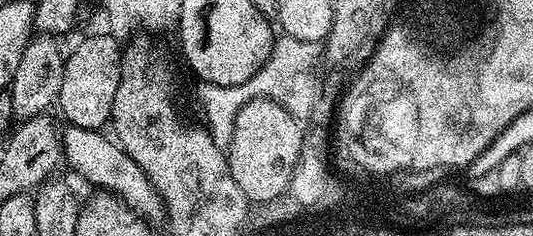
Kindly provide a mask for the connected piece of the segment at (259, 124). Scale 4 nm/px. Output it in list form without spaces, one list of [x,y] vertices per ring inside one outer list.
[[[256,99],[248,105],[238,106],[229,140],[231,174],[244,195],[253,201],[256,197],[271,198],[272,194],[279,194],[287,179],[288,170],[295,161],[299,144],[295,126],[287,114],[280,112],[267,99]]]

